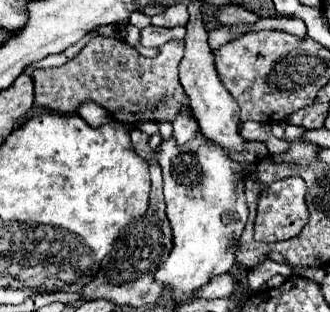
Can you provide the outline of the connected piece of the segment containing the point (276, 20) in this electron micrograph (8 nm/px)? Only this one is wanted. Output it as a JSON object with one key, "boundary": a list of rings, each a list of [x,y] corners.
{"boundary":[[[271,17],[271,19],[259,19],[255,25],[253,25],[253,31],[287,31],[287,33],[293,33],[293,35],[299,35],[299,37],[305,37],[307,35],[307,29],[305,29],[305,23],[299,21],[299,19],[293,19],[293,17]]]}

